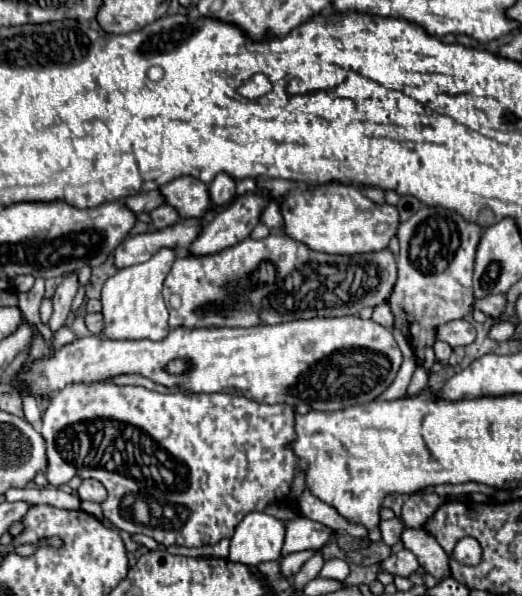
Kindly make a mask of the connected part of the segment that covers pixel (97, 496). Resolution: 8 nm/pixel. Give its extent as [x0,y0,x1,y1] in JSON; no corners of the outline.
[77,480,107,502]

